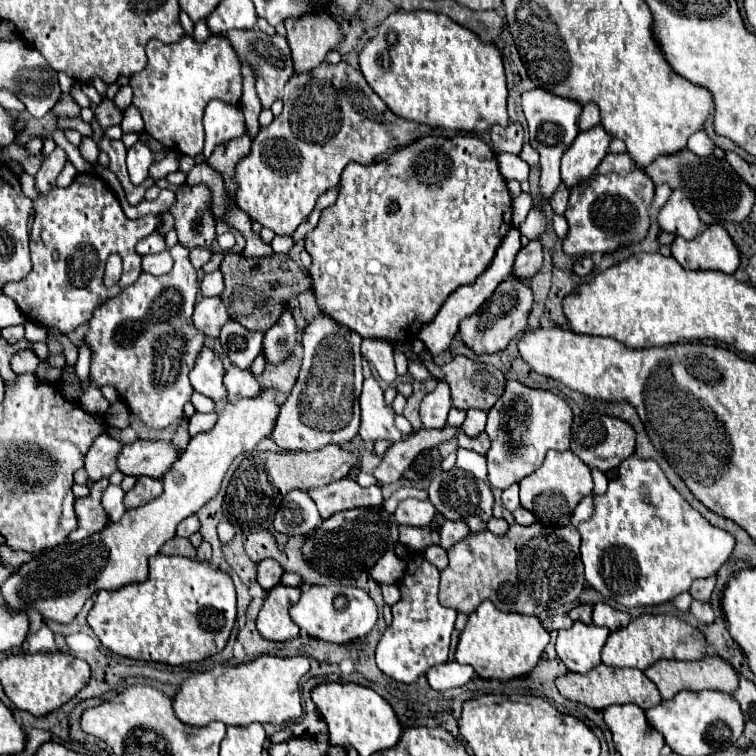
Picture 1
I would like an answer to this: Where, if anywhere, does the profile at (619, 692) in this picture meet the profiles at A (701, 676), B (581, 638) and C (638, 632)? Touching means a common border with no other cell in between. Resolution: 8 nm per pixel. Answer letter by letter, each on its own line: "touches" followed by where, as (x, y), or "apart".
A: touches (654, 683)
B: touches (583, 673)
C: touches (621, 667)

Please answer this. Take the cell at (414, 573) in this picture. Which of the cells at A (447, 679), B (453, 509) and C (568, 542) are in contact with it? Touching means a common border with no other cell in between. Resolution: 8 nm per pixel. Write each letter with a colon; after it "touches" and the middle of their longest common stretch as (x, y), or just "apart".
A: touches (435, 664)
B: apart
C: touches (439, 599)

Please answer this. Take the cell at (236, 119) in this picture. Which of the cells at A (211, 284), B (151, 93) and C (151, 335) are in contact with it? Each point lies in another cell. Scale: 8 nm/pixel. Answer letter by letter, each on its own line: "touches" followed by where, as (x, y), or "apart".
A: apart
B: touches (203, 115)
C: apart

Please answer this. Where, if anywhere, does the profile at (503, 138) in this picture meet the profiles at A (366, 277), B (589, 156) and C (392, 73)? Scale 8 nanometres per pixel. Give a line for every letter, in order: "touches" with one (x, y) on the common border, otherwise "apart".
A: touches (493, 150)
B: apart
C: touches (499, 126)

